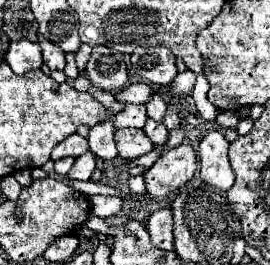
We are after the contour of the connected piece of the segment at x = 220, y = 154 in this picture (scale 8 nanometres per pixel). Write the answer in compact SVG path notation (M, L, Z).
M209 131L199 143L201 181L215 187L217 191L227 191L235 179L229 167L227 149L229 141L221 131Z

